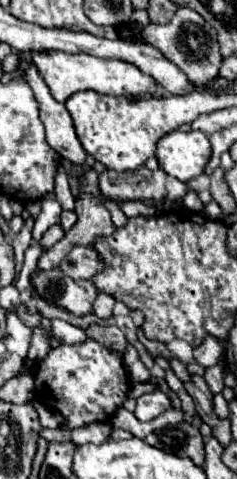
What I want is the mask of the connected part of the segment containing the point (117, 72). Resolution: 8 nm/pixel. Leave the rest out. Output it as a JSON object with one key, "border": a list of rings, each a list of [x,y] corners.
{"border":[[[32,52],[32,62],[38,68],[40,76],[50,88],[50,94],[58,102],[66,102],[72,94],[80,90],[94,90],[98,94],[112,94],[112,96],[142,96],[142,94],[156,94],[160,84],[144,74],[130,62],[116,60],[116,58],[96,58],[90,54],[66,54],[66,52]]]}

